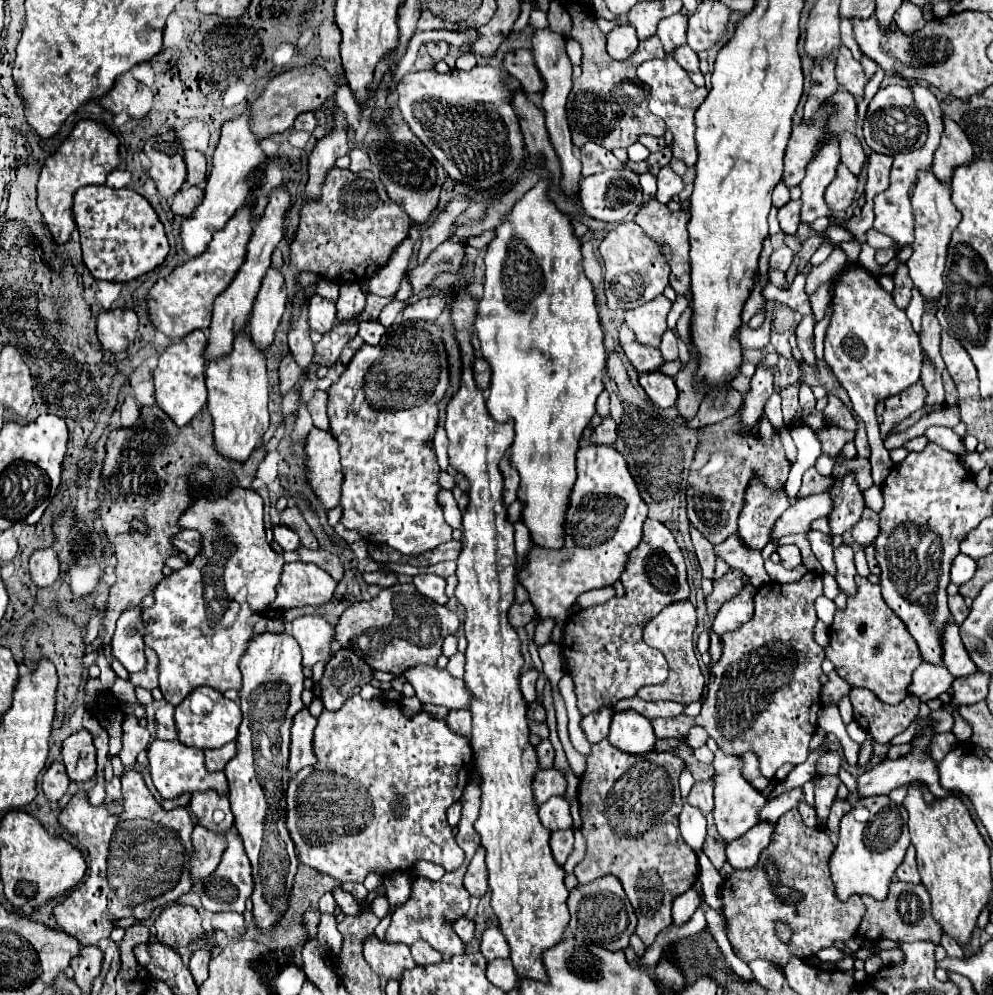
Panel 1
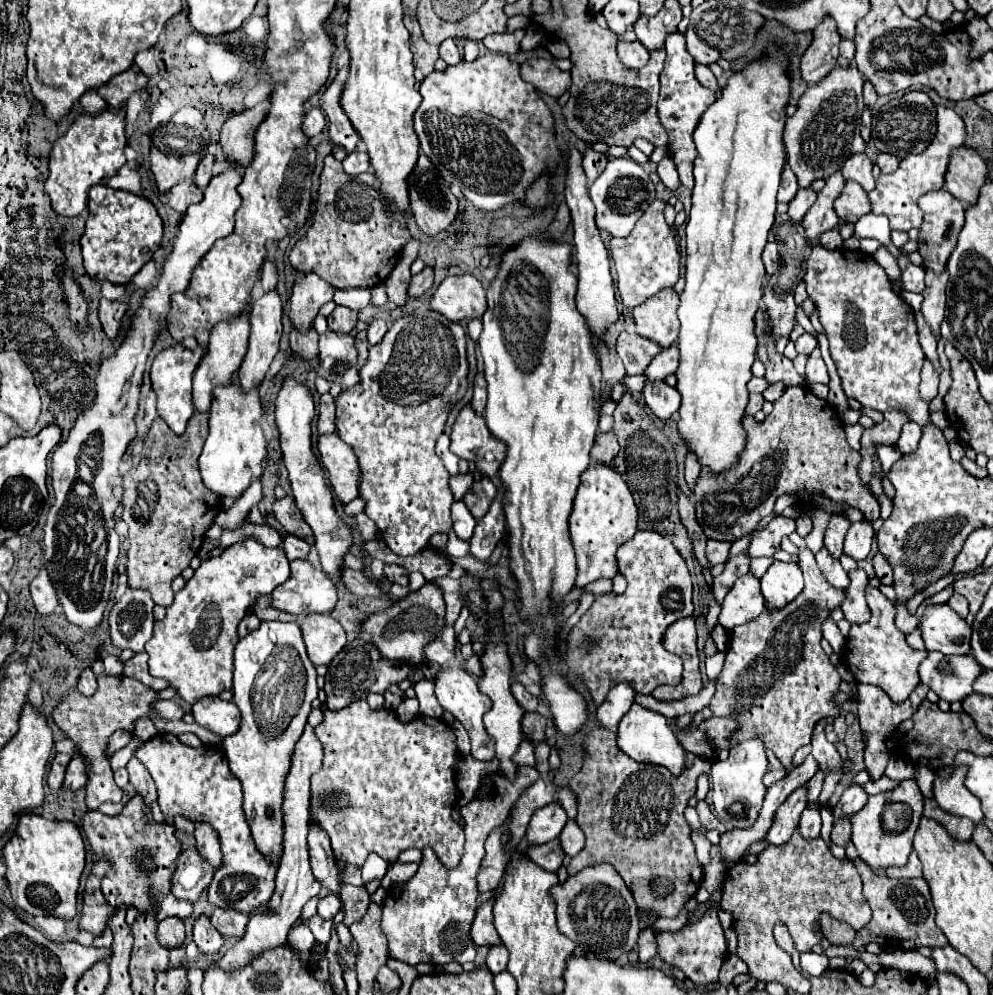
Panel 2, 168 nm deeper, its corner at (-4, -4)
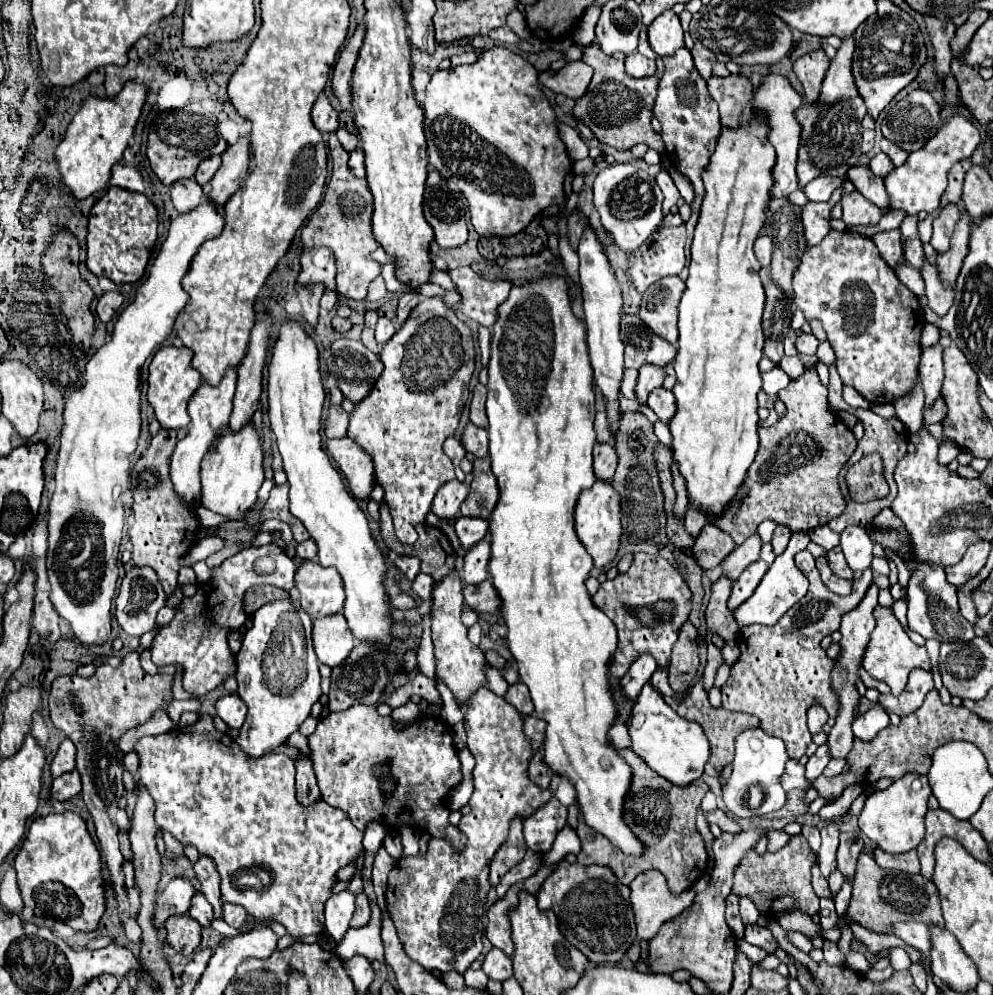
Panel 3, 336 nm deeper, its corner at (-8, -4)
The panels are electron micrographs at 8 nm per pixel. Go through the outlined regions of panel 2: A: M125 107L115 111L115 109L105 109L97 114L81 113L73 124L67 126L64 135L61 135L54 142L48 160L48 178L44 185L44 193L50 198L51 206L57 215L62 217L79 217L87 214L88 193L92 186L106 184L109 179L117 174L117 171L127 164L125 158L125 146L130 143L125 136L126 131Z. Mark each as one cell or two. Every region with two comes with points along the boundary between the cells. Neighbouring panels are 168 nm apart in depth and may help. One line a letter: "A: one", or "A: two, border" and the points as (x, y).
A: one

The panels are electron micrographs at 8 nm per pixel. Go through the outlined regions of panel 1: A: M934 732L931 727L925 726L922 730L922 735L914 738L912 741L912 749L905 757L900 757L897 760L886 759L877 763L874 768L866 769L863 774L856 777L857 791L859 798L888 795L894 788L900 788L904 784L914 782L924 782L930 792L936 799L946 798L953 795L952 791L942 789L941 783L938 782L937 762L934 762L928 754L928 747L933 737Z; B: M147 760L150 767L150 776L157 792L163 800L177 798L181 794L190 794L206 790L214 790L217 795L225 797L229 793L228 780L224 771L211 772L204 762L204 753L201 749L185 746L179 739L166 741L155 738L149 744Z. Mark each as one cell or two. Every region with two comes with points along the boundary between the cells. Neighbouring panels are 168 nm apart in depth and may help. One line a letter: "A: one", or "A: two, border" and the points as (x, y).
A: one
B: one

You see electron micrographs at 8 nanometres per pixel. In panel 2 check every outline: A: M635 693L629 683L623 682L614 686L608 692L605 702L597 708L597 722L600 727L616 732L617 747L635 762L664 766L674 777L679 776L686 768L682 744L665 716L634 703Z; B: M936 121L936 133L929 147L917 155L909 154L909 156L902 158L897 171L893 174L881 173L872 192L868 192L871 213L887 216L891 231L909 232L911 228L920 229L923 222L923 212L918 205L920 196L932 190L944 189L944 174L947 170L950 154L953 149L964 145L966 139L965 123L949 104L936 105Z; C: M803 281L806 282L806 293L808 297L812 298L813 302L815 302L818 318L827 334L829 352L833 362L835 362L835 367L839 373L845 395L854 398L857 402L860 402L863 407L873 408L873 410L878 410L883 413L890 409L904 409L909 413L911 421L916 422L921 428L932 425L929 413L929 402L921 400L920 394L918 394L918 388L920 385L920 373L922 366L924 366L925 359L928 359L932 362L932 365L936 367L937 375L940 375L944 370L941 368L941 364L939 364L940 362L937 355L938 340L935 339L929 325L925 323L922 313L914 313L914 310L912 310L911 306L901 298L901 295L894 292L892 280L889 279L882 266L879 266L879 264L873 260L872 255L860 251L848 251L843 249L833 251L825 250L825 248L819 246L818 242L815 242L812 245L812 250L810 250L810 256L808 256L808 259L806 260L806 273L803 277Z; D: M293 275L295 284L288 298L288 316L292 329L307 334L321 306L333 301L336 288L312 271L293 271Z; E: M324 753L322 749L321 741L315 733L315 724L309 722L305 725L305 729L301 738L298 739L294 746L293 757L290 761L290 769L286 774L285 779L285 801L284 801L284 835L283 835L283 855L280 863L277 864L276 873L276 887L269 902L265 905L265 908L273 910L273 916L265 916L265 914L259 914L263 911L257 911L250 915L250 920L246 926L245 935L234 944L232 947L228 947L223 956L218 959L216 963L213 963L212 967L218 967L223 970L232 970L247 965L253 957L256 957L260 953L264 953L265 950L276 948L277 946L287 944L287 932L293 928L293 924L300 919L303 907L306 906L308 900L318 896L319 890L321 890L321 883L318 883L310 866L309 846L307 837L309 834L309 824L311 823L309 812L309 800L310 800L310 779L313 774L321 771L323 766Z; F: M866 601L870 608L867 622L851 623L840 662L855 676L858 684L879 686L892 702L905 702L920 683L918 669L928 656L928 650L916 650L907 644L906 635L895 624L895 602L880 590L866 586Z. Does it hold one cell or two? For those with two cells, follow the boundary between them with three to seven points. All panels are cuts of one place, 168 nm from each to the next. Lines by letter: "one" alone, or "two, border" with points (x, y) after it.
A: two, border (633, 702), (618, 722), (616, 731)
B: one
C: two, border (914, 313), (917, 341), (926, 358)
D: one
E: one
F: one

